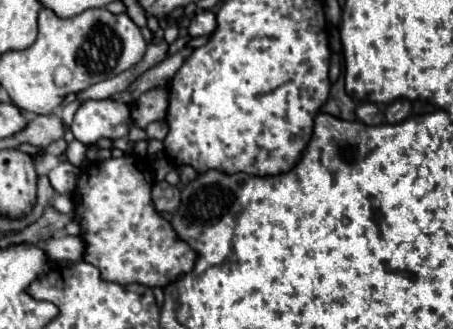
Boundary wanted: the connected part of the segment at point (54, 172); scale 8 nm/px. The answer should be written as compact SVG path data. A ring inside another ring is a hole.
M59 163L55 169L51 169L47 173L47 179L51 183L51 187L57 193L73 193L77 179L79 179L79 169L73 167L71 163Z

